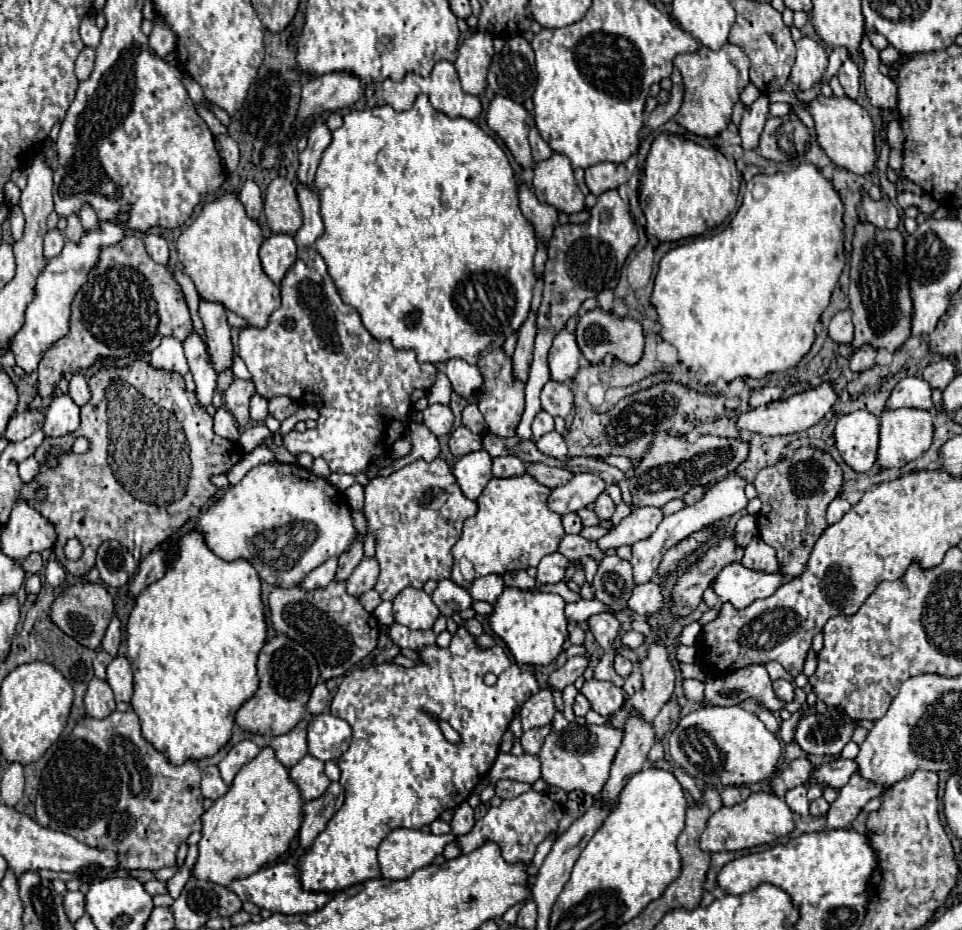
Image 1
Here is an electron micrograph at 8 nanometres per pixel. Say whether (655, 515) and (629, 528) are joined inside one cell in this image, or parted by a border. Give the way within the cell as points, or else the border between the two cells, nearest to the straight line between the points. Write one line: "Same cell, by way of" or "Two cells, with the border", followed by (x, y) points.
Same cell, by way of (645, 526)

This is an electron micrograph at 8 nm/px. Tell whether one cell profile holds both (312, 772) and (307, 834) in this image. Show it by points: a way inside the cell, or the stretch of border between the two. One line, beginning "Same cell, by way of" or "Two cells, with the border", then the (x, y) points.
Two cells, with the border (304, 801), (314, 800), (315, 798), (319, 798), (319, 796), (322, 796), (327, 791), (327, 788), (331, 785), (331, 782)

